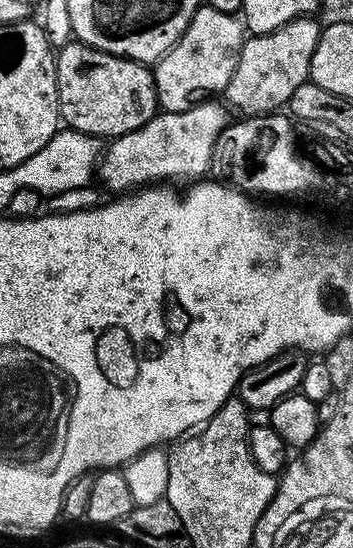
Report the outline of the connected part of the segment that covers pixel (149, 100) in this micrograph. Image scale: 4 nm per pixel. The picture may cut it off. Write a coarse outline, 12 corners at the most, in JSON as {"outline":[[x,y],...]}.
{"outline":[[75,39],[57,50],[58,115],[113,139],[159,112],[154,74]]}

